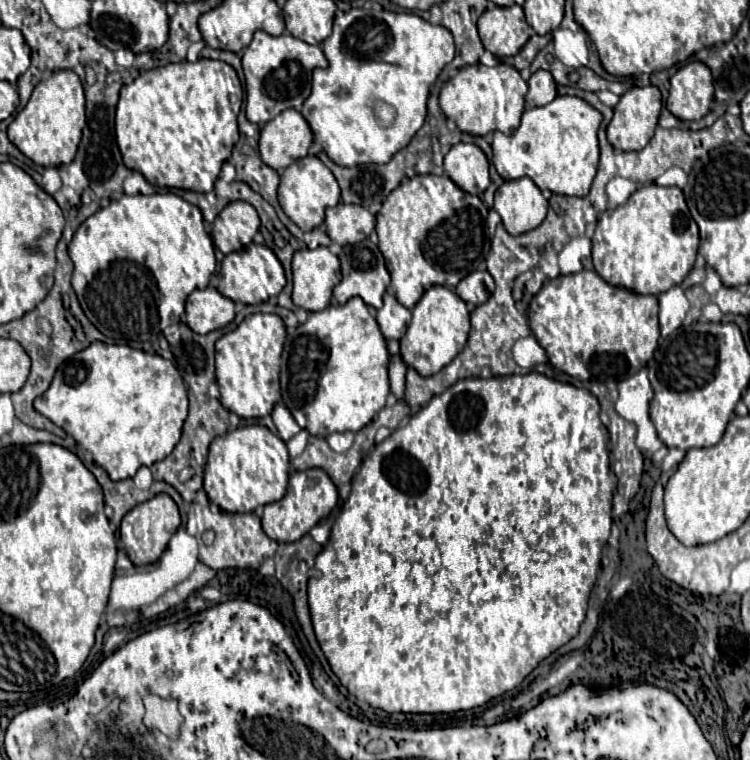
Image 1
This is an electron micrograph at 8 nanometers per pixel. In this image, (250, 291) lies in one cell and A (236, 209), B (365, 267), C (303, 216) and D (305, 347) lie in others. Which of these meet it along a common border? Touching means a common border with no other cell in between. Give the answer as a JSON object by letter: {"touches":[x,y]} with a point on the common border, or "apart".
{"A":{"touches":[239,249]},"B":"apart","C":"apart","D":"apart"}

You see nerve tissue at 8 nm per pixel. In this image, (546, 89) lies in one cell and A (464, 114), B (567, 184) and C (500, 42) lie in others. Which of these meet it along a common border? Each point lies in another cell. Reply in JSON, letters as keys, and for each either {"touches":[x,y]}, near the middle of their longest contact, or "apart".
{"A":{"touches":[526,93]},"B":{"touches":[543,105]},"C":"apart"}

